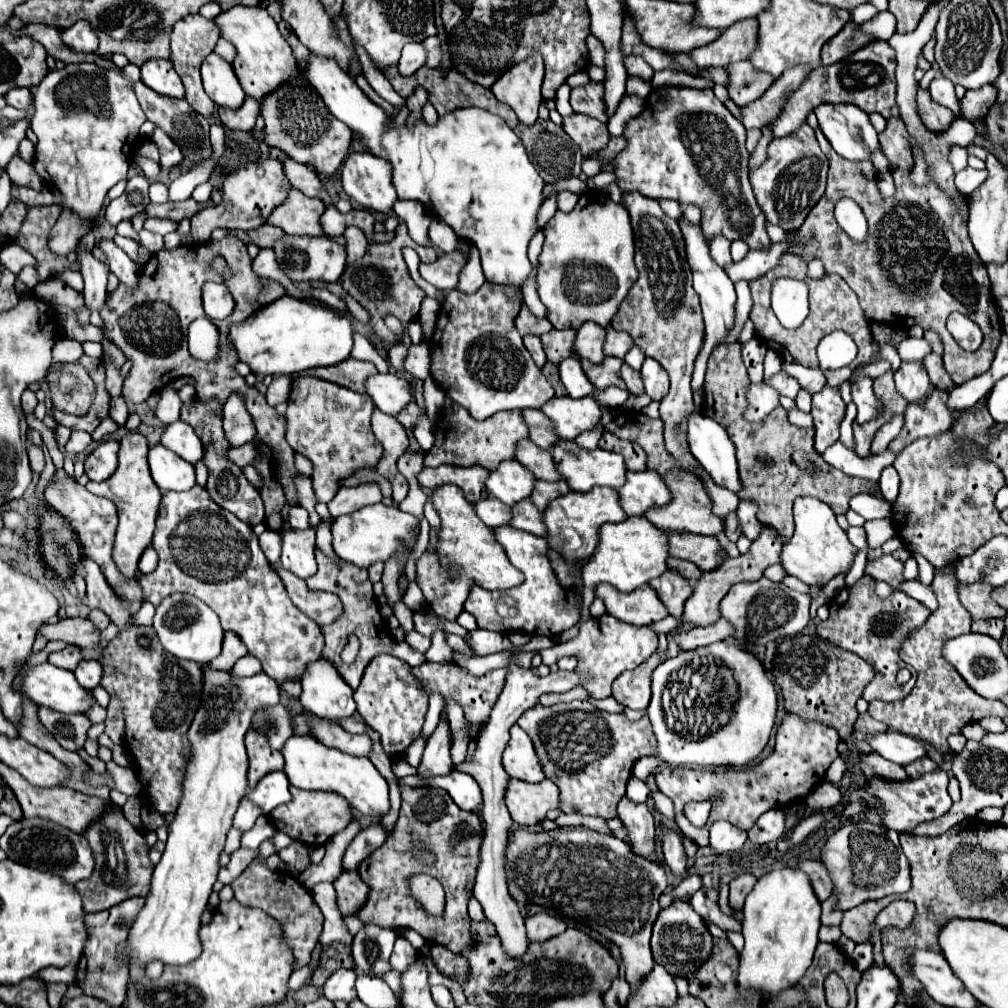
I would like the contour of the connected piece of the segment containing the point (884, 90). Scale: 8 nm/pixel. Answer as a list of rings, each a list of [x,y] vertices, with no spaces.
[[[876,40],[874,44],[868,44],[866,48],[854,52],[852,56],[840,60],[838,64],[816,68],[808,76],[808,80],[794,94],[790,94],[780,118],[770,124],[772,130],[774,130],[774,138],[786,136],[790,132],[796,132],[806,122],[808,114],[816,106],[820,106],[822,102],[852,102],[860,110],[864,110],[868,114],[872,114],[872,112],[882,114],[886,120],[896,116],[898,114],[898,106],[896,106],[894,68],[896,68],[894,50],[890,48],[888,42],[882,42],[882,40]]]

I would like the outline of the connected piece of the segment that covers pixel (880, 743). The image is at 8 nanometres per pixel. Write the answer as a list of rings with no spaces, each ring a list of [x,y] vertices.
[[[882,732],[874,734],[870,738],[870,746],[874,752],[884,756],[890,762],[896,762],[900,766],[906,766],[914,760],[920,760],[926,756],[926,748],[920,740],[900,734],[900,732]]]

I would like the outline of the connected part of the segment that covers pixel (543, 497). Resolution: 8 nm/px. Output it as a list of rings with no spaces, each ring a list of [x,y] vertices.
[[[536,482],[538,486],[534,488],[534,492],[532,492],[532,502],[540,508],[540,510],[544,510],[544,508],[548,508],[548,504],[554,500],[554,498],[558,498],[558,496],[562,496],[562,494],[568,494],[570,492],[570,486],[566,484],[566,482]]]

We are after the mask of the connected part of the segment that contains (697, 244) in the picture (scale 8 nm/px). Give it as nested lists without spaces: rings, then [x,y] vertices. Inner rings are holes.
[[[684,216],[678,218],[684,242],[686,242],[686,256],[688,256],[688,264],[690,270],[694,274],[694,290],[700,296],[700,306],[702,306],[702,314],[704,314],[704,322],[706,322],[706,340],[704,340],[704,348],[700,352],[700,358],[708,358],[708,354],[718,346],[718,342],[722,342],[728,332],[734,326],[734,302],[736,302],[736,292],[734,292],[734,284],[728,278],[728,274],[712,260],[710,256],[710,242],[706,242],[706,236],[702,236],[702,226],[700,224],[690,224]]]

